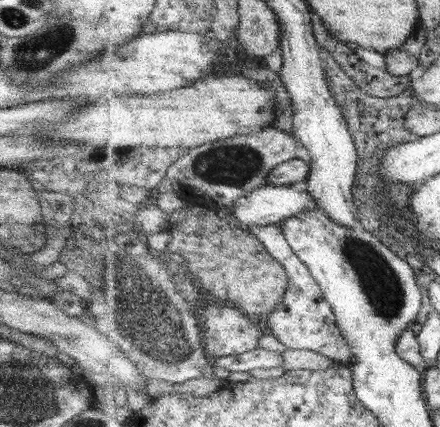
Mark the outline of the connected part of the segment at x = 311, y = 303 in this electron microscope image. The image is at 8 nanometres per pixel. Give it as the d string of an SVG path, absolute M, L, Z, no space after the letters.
M280 224L249 226L249 231L257 235L265 244L274 259L284 266L289 275L289 285L282 305L268 317L268 331L287 349L304 349L314 351L332 358L337 363L354 361L355 354L348 341L344 339L340 327L336 323L333 307L324 299L318 280L312 275L310 268L302 261L301 256L293 250Z

